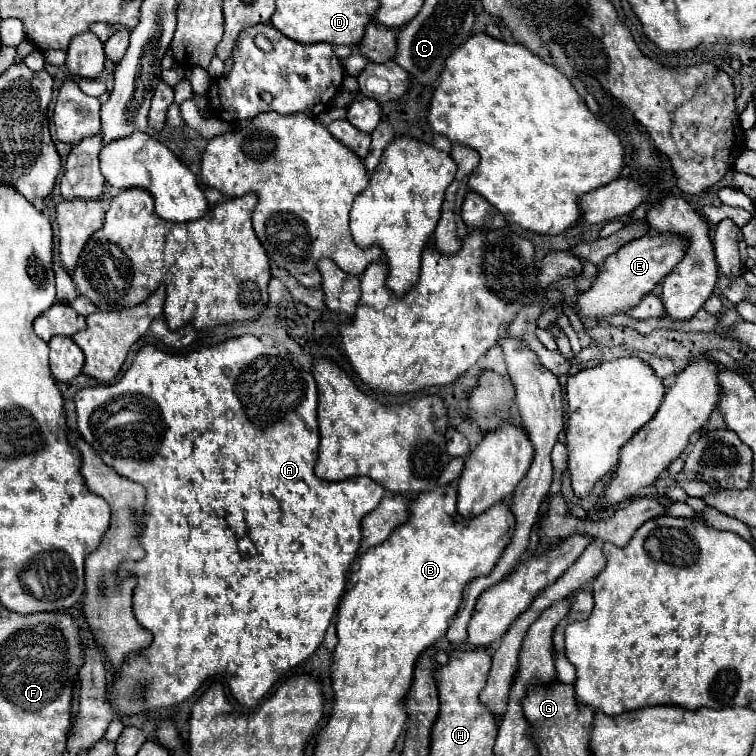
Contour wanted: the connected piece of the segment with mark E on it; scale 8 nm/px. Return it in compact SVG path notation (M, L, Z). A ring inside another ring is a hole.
M641 236L623 248L619 248L615 254L607 256L601 264L593 284L589 290L581 292L575 300L575 314L581 320L595 320L599 326L607 326L603 320L607 316L613 316L617 312L629 312L635 308L643 296L647 296L683 258L687 240L677 236Z

